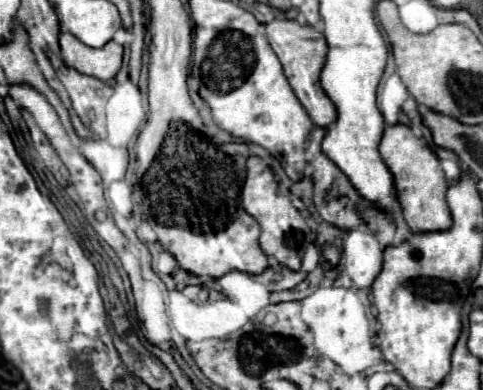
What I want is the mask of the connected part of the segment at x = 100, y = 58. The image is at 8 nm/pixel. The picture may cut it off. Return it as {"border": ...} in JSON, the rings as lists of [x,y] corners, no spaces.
{"border":[[[61,33],[59,45],[61,45],[61,59],[67,67],[73,67],[79,73],[97,77],[101,81],[113,79],[121,67],[123,47],[115,41],[109,41],[103,47],[93,49],[83,45],[71,33]]]}

